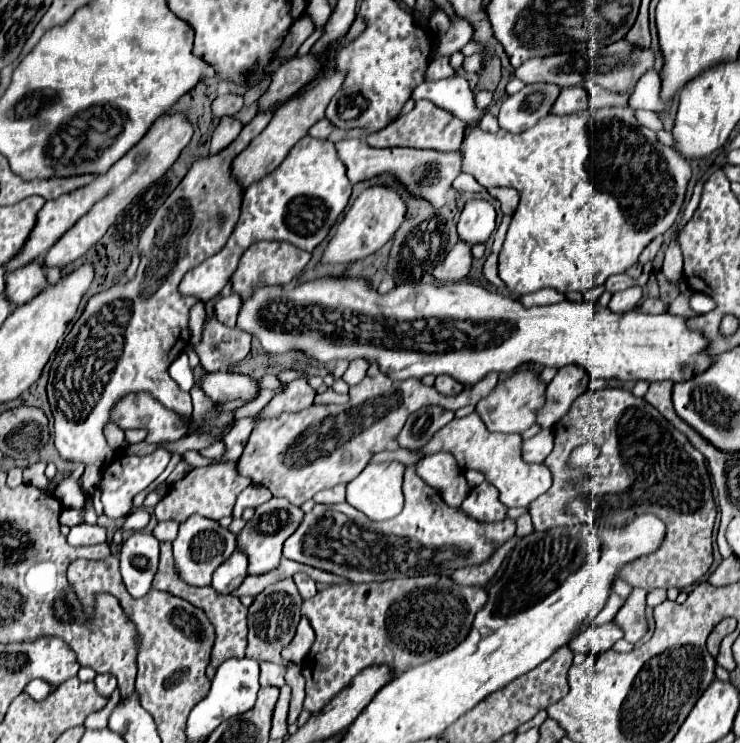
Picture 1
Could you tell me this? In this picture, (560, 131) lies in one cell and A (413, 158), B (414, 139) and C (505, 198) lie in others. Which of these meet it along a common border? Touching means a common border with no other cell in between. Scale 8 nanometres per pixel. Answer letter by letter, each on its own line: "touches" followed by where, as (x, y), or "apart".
A: touches (461, 161)
B: touches (464, 139)
C: touches (511, 188)

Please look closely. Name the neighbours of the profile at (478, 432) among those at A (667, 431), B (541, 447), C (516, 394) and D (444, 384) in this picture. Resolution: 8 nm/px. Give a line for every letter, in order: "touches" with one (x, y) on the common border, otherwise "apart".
A: touches (548, 488)
B: touches (525, 460)
C: touches (492, 431)
D: apart

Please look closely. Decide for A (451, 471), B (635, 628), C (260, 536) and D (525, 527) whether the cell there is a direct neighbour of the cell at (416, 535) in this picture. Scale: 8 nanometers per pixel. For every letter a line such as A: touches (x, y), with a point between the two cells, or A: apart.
A: touches (434, 488)
B: apart
C: touches (291, 534)
D: touches (514, 527)

